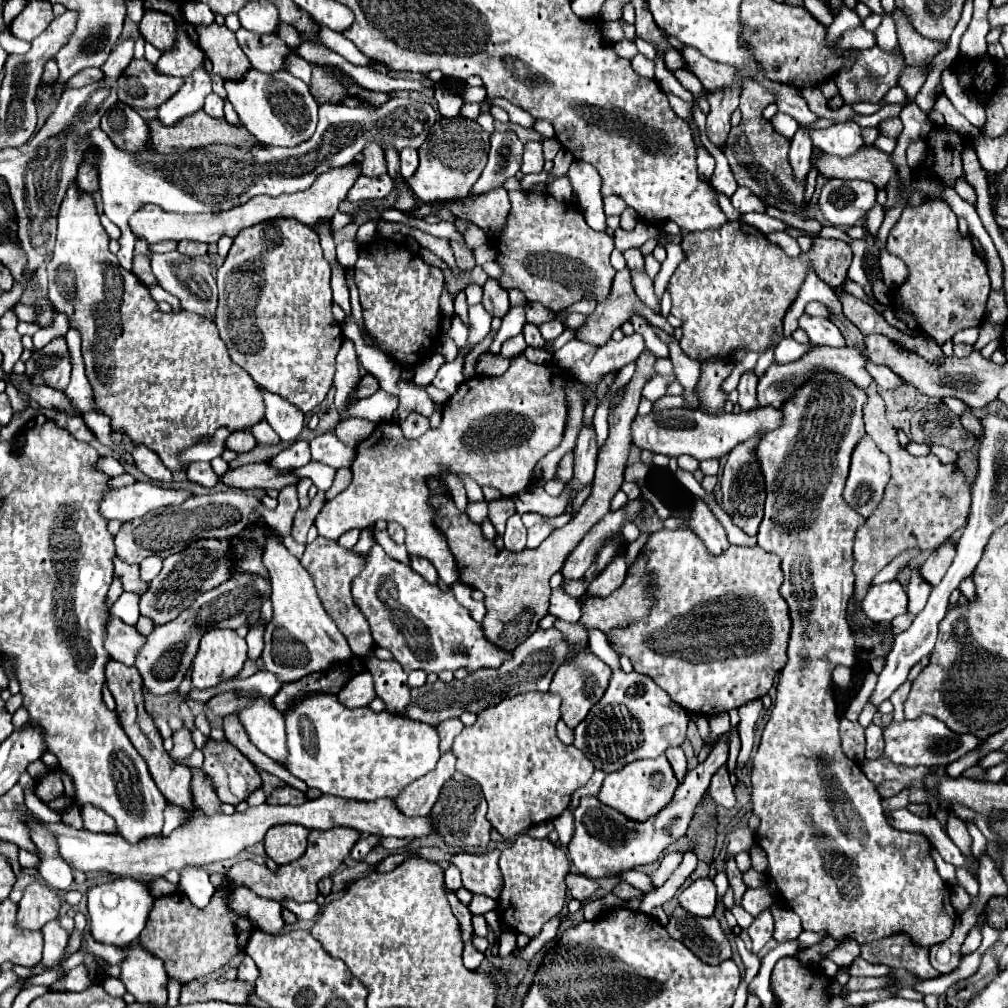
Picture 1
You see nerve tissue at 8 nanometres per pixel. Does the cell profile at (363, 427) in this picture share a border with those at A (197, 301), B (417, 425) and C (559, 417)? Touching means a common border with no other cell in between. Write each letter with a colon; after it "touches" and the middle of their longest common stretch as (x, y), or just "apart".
A: apart
B: apart
C: touches (366, 437)

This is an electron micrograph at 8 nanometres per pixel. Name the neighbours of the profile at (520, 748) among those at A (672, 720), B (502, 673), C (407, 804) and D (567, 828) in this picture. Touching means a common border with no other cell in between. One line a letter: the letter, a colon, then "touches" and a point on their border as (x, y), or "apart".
A: touches (584, 755)
B: touches (511, 697)
C: touches (457, 758)
D: touches (560, 813)

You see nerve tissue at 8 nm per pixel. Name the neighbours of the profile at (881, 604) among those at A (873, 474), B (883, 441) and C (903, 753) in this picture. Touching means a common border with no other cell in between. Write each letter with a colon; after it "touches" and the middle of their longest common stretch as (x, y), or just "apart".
A: apart
B: touches (863, 608)
C: apart

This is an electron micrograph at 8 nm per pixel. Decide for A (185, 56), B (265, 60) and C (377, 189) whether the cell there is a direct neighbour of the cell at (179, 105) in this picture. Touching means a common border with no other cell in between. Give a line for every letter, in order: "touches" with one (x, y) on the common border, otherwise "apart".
A: touches (193, 72)
B: apart
C: apart

